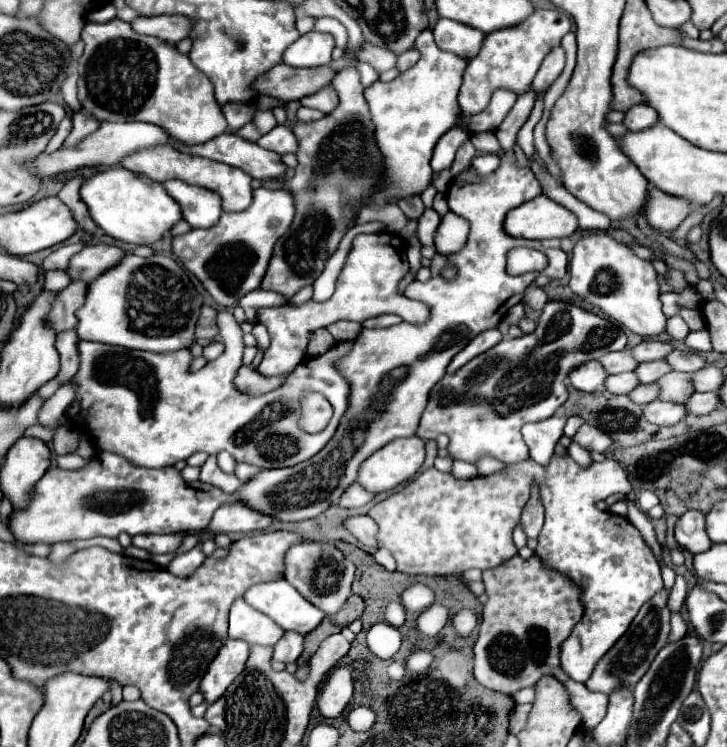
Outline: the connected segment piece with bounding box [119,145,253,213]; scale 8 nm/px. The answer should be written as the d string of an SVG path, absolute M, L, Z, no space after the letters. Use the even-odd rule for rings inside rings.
M155 145L149 149L141 149L135 151L127 157L123 157L119 161L121 167L139 173L139 175L147 175L153 181L165 183L169 179L181 179L189 185L197 185L197 187L205 187L211 189L215 193L221 195L223 201L223 211L227 213L235 213L235 211L245 211L251 203L253 203L253 187L251 187L251 175L247 175L243 169L235 169L231 165L223 165L211 159L203 159L199 155L187 155L171 145Z

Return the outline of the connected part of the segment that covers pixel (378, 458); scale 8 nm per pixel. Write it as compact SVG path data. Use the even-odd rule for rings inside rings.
M395 439L361 463L357 481L371 493L391 491L397 485L409 481L421 469L423 459L423 439Z

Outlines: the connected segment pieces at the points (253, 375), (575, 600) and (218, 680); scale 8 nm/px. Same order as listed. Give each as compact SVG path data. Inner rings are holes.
M241 367L235 375L235 389L243 395L249 395L249 397L259 397L259 395L265 395L273 389L277 389L281 385L283 377L273 377L273 379L267 379L263 375L259 375L255 369L251 367Z
M515 555L501 567L483 571L482 580L489 598L473 647L475 679L491 691L515 693L523 687L533 687L539 677L549 673L565 683L571 707L581 713L583 727L591 731L599 725L607 713L608 696L589 691L583 683L569 679L559 667L559 647L583 613L577 587L561 573L543 569L535 555L529 559Z
M227 639L215 659L209 663L207 673L201 679L201 693L207 703L215 703L231 685L231 681L243 671L243 665L247 661L249 643Z

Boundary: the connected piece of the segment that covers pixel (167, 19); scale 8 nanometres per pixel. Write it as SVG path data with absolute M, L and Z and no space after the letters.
M159 15L159 17L137 17L131 21L133 31L151 35L167 43L179 43L189 33L189 21L181 15Z

